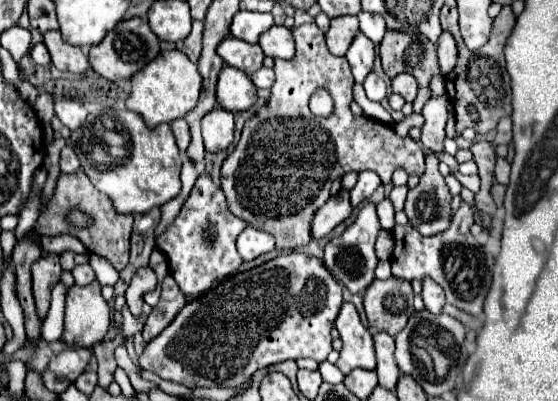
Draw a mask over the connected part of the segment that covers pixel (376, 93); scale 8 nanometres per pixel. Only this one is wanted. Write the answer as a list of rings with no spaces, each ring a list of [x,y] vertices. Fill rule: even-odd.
[[[373,72],[363,82],[366,95],[371,101],[380,102],[387,96],[386,83]]]

